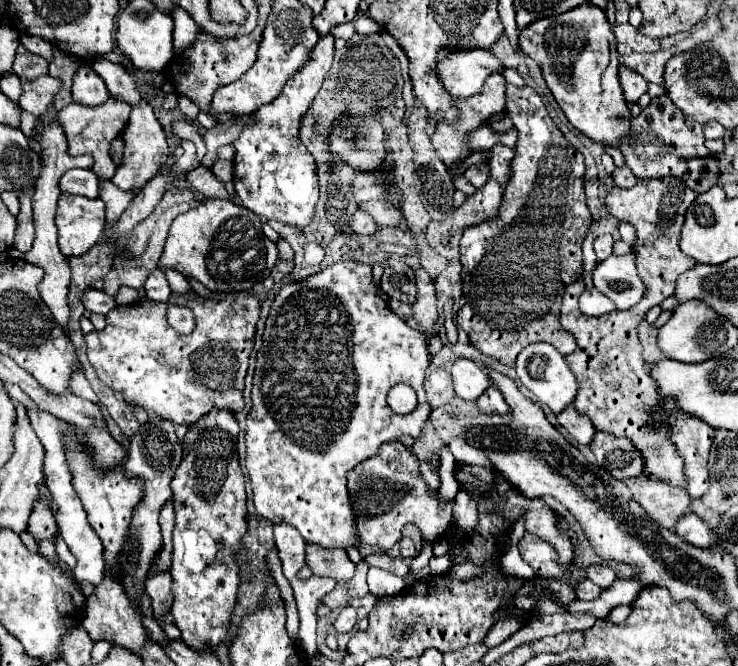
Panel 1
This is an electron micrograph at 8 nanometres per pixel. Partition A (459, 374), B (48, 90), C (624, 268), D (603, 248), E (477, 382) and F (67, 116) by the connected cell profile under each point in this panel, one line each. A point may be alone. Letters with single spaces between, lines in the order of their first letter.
A E
B
C
D
F

